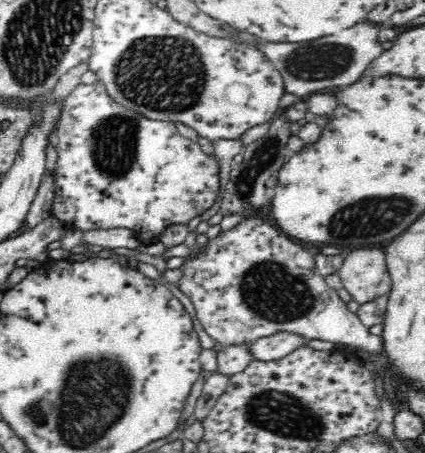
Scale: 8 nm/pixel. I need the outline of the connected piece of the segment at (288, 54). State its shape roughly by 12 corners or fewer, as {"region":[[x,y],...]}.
{"region":[[365,19],[301,43],[261,41],[286,92],[355,83],[384,52]]}

